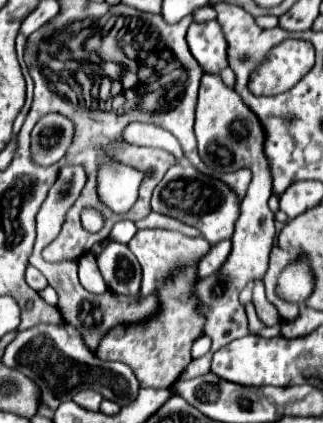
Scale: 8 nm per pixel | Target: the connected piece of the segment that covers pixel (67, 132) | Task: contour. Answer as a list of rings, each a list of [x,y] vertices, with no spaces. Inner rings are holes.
[[[45,114],[31,132],[31,154],[41,166],[59,162],[75,136],[75,124],[63,114]]]

